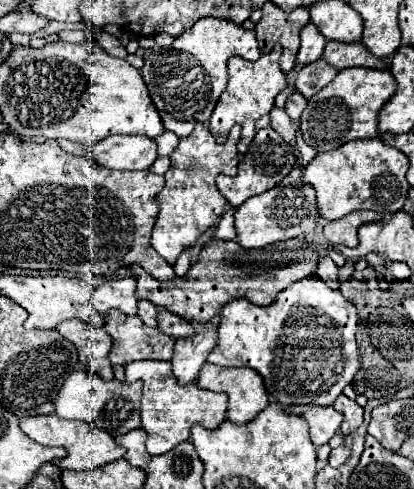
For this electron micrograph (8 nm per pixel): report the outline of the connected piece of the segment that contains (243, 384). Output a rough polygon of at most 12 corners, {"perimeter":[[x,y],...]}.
{"perimeter":[[206,362],[200,388],[228,394],[226,418],[244,424],[270,402],[252,368]]}

